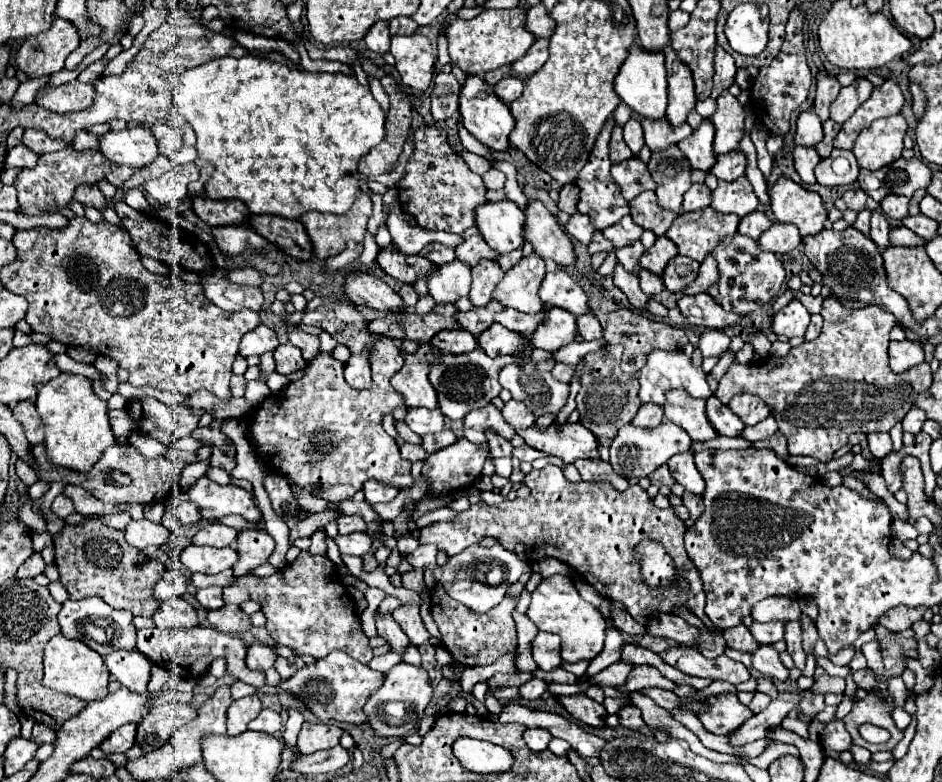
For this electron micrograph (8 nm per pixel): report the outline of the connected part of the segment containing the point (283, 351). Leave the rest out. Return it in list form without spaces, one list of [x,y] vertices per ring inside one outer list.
[[[291,343],[279,345],[275,349],[275,363],[277,363],[275,371],[283,373],[283,375],[291,375],[291,373],[295,373],[299,369],[305,369],[305,365],[307,365],[307,361],[303,359],[301,351]]]

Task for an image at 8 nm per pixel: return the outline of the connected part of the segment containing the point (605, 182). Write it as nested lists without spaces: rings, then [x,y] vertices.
[[[607,119],[607,121],[609,123],[603,125],[603,131],[599,133],[599,139],[595,141],[595,147],[593,147],[593,151],[591,151],[585,167],[579,171],[579,175],[575,179],[575,185],[581,189],[577,211],[589,215],[593,227],[599,229],[599,231],[603,231],[603,229],[619,223],[629,213],[627,201],[623,199],[623,195],[619,191],[619,185],[609,175],[609,169],[611,169],[611,161],[609,161],[609,137],[611,137],[611,129],[613,129],[615,121],[613,119]]]

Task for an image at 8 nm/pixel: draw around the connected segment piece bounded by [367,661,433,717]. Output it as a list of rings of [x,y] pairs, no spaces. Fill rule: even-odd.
[[[405,661],[391,667],[385,673],[381,687],[369,697],[367,707],[379,707],[387,701],[399,699],[401,695],[409,695],[409,699],[417,699],[413,703],[413,707],[415,707],[415,713],[421,717],[423,709],[427,707],[427,703],[433,695],[433,689],[429,687],[429,675],[423,667],[415,667]]]

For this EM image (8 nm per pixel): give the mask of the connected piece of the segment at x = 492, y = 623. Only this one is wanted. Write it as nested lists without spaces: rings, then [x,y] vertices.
[[[435,587],[431,591],[431,615],[439,627],[441,643],[461,665],[491,665],[507,653],[517,653],[517,633],[513,621],[515,607],[517,607],[517,599],[507,595],[491,611],[483,615],[475,615],[471,609],[463,607],[463,603],[455,603],[443,591],[443,587]]]

